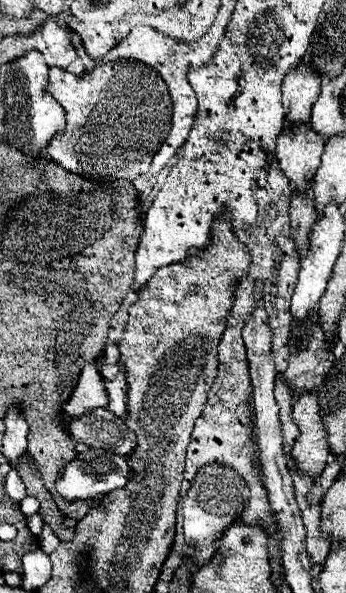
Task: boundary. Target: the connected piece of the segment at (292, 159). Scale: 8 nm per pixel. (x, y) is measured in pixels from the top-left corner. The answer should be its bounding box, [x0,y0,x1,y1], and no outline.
[276,124,326,190]

